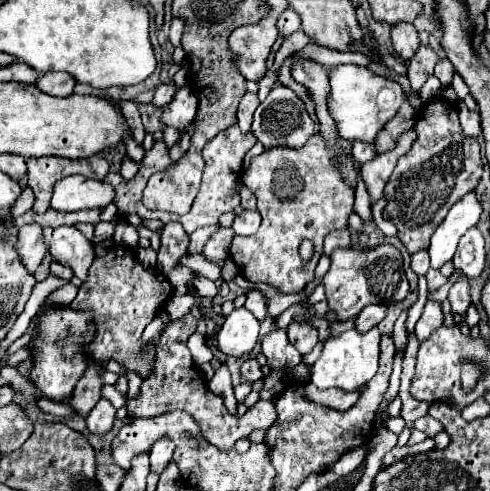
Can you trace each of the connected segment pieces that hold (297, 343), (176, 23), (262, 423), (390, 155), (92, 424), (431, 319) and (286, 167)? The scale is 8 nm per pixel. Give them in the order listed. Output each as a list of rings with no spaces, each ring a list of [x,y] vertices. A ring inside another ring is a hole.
[[[292,320],[286,332],[288,332],[288,340],[292,342],[292,346],[300,354],[308,354],[318,342],[318,330],[312,324],[308,324],[308,322]]]
[[[174,18],[172,26],[170,26],[170,42],[172,42],[172,46],[180,46],[182,32],[184,32],[184,20],[182,18]]]
[[[188,314],[182,320],[172,322],[170,328],[166,328],[162,332],[160,342],[156,344],[156,358],[152,364],[152,370],[140,386],[140,394],[136,398],[126,400],[126,410],[128,410],[128,416],[142,416],[142,418],[160,416],[160,414],[174,412],[174,410],[184,410],[200,426],[202,438],[206,442],[210,442],[218,450],[232,450],[236,440],[246,438],[252,430],[256,430],[256,428],[266,430],[274,422],[276,410],[274,410],[272,402],[260,400],[242,418],[236,418],[228,412],[228,408],[224,406],[224,400],[208,390],[208,384],[204,380],[202,370],[198,366],[194,366],[192,354],[186,348],[188,338],[196,332],[196,324],[198,324],[196,318],[192,314]]]
[[[410,130],[410,134],[402,134],[402,138],[398,140],[398,146],[394,150],[386,152],[386,154],[380,154],[374,160],[370,160],[362,166],[360,174],[362,174],[362,180],[364,180],[366,190],[370,194],[370,204],[372,206],[382,198],[384,186],[386,186],[398,158],[404,156],[410,150],[412,142],[414,142],[414,130]]]
[[[100,400],[92,412],[86,416],[86,426],[90,430],[90,434],[94,436],[102,436],[102,434],[108,434],[114,426],[114,414],[116,414],[116,408],[108,402],[108,400]]]
[[[428,300],[426,306],[424,306],[424,312],[422,312],[422,316],[420,316],[418,324],[416,324],[416,330],[414,330],[418,342],[424,342],[436,328],[440,328],[442,318],[444,316],[442,316],[440,304],[436,300]]]
[[[318,134],[298,150],[264,150],[252,158],[248,170],[242,174],[242,182],[258,200],[256,208],[262,224],[254,236],[242,240],[234,236],[230,258],[250,282],[276,286],[284,294],[300,292],[306,282],[314,280],[314,268],[322,256],[322,240],[330,232],[348,228],[348,218],[354,212],[354,190],[342,186],[342,178],[338,178],[330,152]],[[304,238],[312,240],[316,248],[310,262],[302,262],[298,256],[298,246]]]

